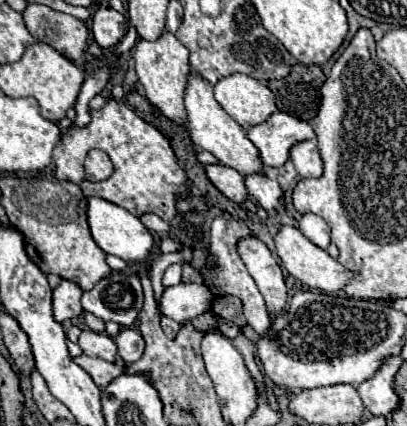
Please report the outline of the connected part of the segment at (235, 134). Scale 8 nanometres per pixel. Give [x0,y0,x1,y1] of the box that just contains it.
[184,72,262,176]

